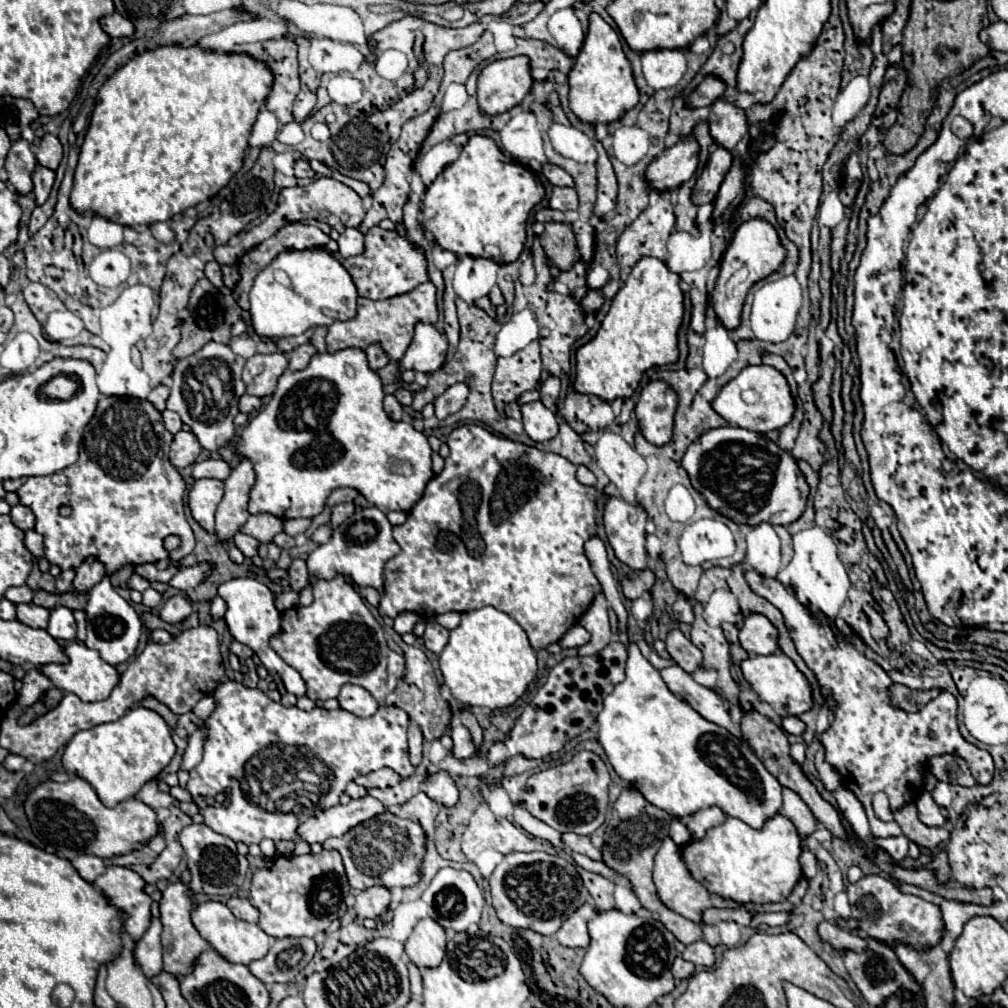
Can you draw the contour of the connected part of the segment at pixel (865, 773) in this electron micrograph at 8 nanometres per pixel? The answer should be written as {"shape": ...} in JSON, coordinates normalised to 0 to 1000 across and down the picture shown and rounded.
{"shape":[[[742,566],[740,576],[750,590],[762,594],[768,602],[774,604],[794,652],[806,664],[813,678],[815,691],[819,695],[827,693],[831,697],[827,703],[825,719],[819,725],[810,727],[808,737],[813,737],[817,741],[819,757],[823,757],[833,767],[835,779],[843,783],[857,799],[863,822],[869,830],[889,830],[895,828],[895,822],[891,822],[887,814],[877,816],[867,809],[867,787],[877,785],[883,793],[885,805],[893,803],[895,799],[907,797],[911,789],[917,787],[917,769],[923,751],[937,747],[950,749],[960,757],[966,773],[972,779],[984,775],[986,757],[982,747],[960,737],[950,725],[950,699],[944,688],[933,686],[933,689],[909,709],[887,701],[883,688],[887,676],[869,656],[861,654],[855,646],[851,646],[851,642],[841,630],[827,632],[827,624],[819,616],[813,616],[808,608],[804,608],[788,592],[788,586],[780,584],[774,576],[756,572],[750,566]]]}

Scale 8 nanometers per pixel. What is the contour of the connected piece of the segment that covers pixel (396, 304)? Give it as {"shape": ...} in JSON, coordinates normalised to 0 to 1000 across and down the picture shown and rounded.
{"shape":[[[429,279],[415,283],[407,291],[393,293],[393,295],[381,297],[381,299],[369,299],[369,297],[355,295],[353,314],[347,318],[333,318],[329,324],[325,324],[325,332],[323,332],[325,350],[331,350],[331,348],[337,348],[343,344],[363,346],[367,340],[377,340],[389,358],[397,358],[409,338],[413,318],[423,318],[429,322],[435,318],[433,285]]]}

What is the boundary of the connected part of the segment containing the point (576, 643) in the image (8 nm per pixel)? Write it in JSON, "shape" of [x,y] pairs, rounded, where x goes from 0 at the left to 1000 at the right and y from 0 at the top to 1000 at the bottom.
{"shape":[[[569,620],[554,638],[556,642],[575,642],[585,636],[585,628],[577,620]]]}

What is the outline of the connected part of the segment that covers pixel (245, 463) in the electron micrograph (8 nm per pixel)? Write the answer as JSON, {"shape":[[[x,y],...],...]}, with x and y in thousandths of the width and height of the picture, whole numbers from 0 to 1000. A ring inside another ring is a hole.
{"shape":[[[240,455],[222,477],[222,495],[214,505],[214,531],[218,537],[228,535],[246,515],[246,495],[254,469],[248,455]]]}

